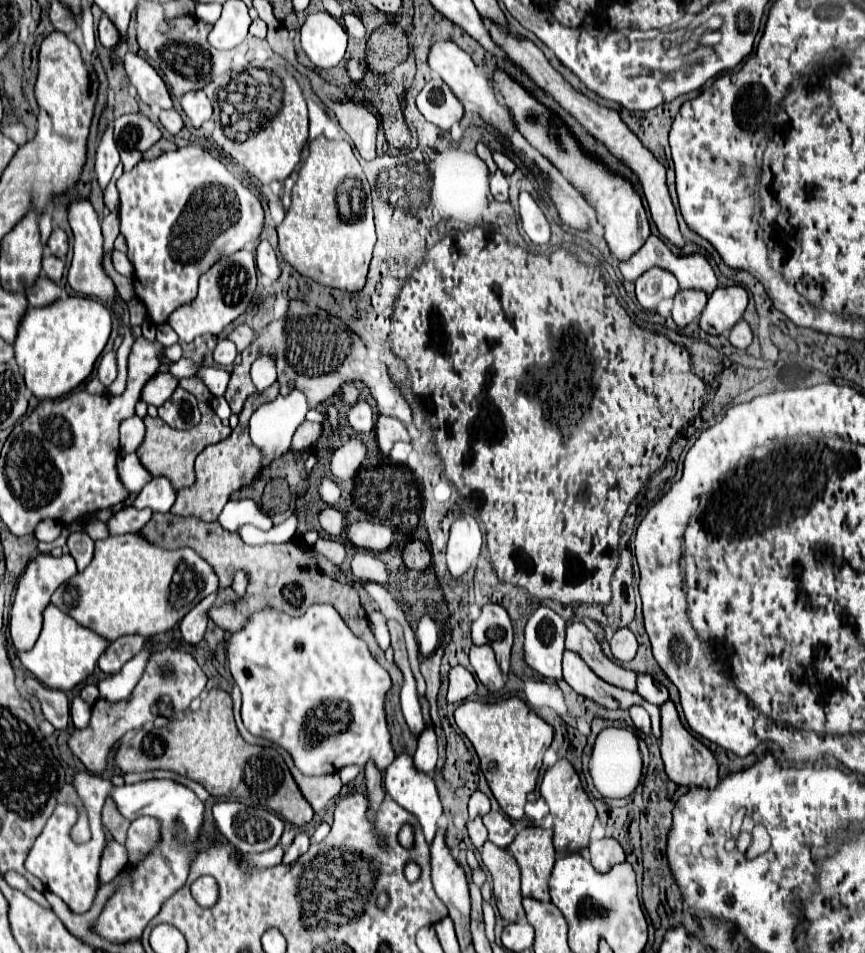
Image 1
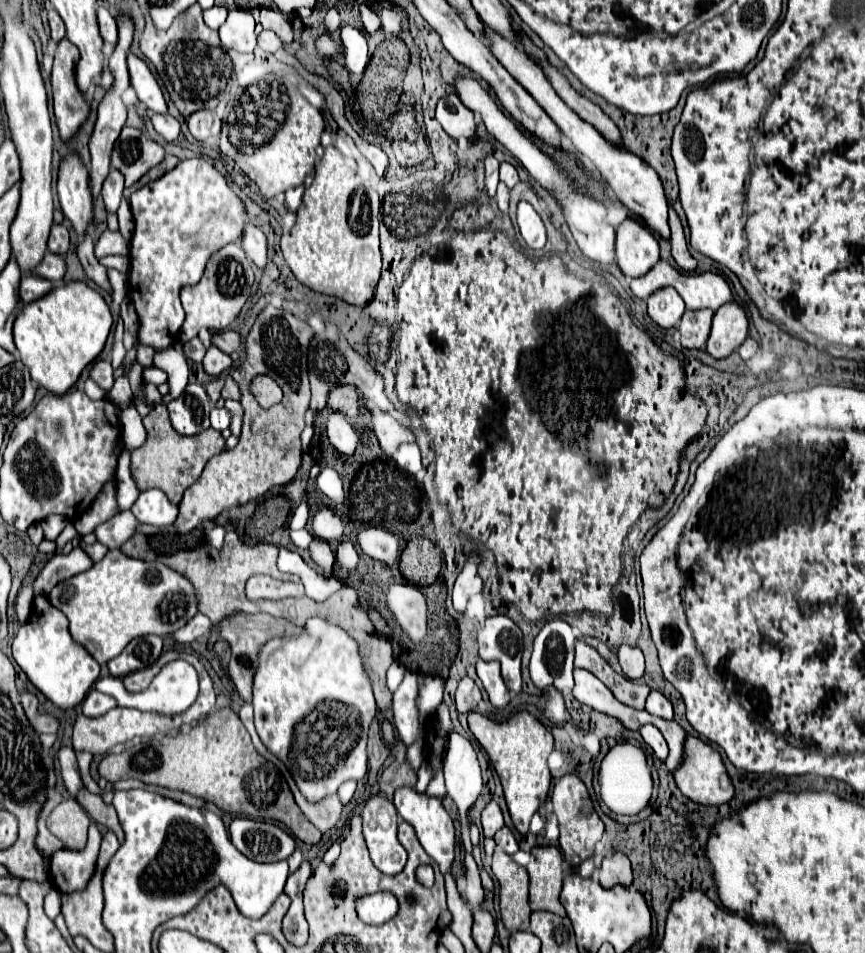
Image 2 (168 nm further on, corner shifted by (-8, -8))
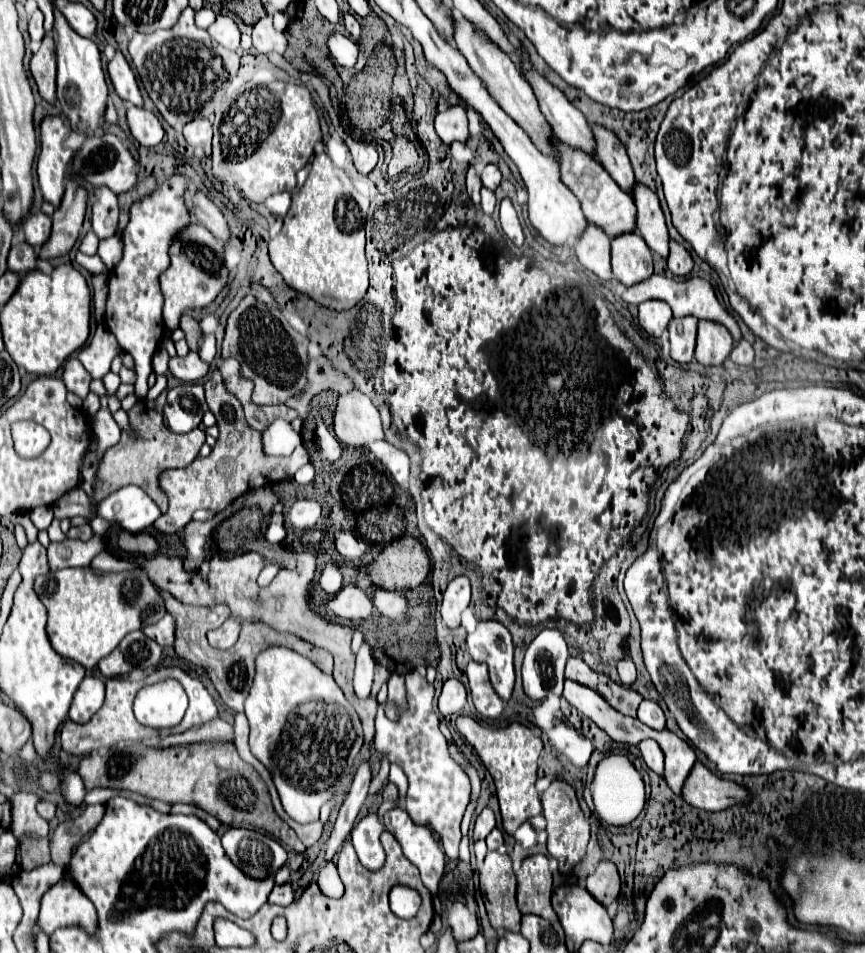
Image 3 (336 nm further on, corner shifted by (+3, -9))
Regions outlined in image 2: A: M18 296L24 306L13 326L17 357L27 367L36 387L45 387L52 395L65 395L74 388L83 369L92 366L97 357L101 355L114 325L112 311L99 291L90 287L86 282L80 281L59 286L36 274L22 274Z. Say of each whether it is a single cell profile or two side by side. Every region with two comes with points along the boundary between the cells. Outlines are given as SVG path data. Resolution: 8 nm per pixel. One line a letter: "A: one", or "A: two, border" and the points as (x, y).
A: two, border (56, 284), (41, 298), (24, 305)

